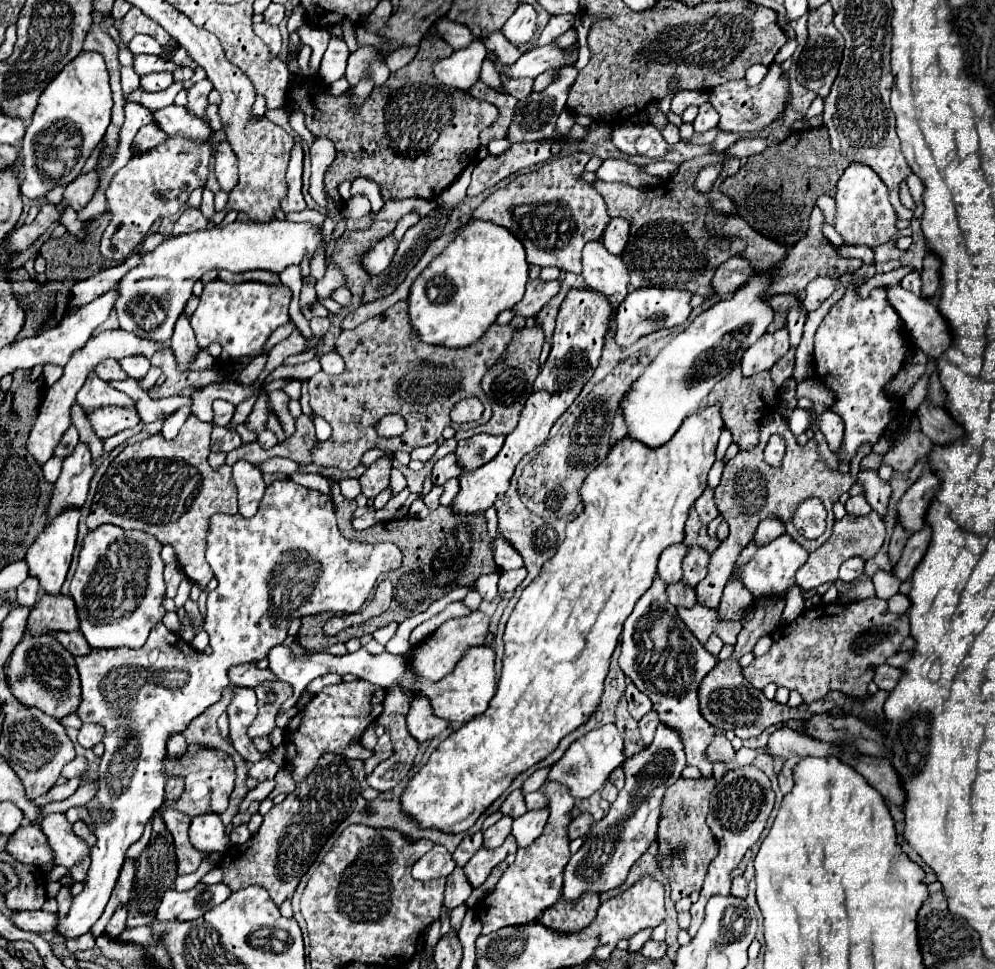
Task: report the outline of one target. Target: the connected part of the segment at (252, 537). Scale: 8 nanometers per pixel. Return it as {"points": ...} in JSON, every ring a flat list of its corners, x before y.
{"points":[[293,480,273,482,259,504,253,518,243,520,241,516,215,516,207,534,207,562,211,564,219,586,209,592,205,632,211,638,211,654,193,650,181,636,169,632,165,624,153,626,147,642,139,648,111,648,91,650,89,656,75,658,81,676,83,702,79,706,79,718,83,722,95,722,105,728,103,746,105,754,99,768,99,792,95,796,105,808,113,810,113,820,107,824,95,824,97,844,91,848,91,868,85,888,73,898,69,914,57,922,55,932,63,938,79,938,99,920,109,902,111,890,117,882,119,870,125,862,127,848,137,842,143,834,145,824,161,808,165,800,165,774,163,758,167,756,165,744,173,734,183,732,193,718,203,714,211,704,221,700,223,690,229,684,227,672,231,666,259,662,267,658,269,650,287,638,291,618,321,614,321,612,343,612,353,614,365,604,367,596,375,588,381,574,387,574,401,566,401,550,395,544,361,544,341,536,333,504,327,496,317,490,303,488]]}

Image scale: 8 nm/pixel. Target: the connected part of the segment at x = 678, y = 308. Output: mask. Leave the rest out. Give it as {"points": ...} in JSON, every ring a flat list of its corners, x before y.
{"points":[[643,288,643,290,635,290,631,292,623,304,619,306,619,312,615,316,617,322,617,336,615,340,621,346,629,346,635,340,643,338,645,334,651,334,655,330,661,328,673,328,683,324,689,314,691,314,691,292,689,290,673,290,673,288]]}

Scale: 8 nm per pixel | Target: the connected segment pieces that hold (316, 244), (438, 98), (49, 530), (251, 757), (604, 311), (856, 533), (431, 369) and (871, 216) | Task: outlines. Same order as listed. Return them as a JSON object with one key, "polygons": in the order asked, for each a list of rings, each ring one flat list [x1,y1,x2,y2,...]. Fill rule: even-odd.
{"polygons":[[[235,220,225,226,211,226,199,232,171,236,159,244,151,254,143,256,141,264,129,270,117,286,115,312,119,324,139,334,141,338,167,340,163,326,175,328,177,318,183,314,187,300,193,294,193,284,209,270,229,270,229,272,249,272,249,270,269,270,281,274,287,266,301,264,303,258,313,258,315,252,325,244,321,226,309,222,243,222]],[[425,38,419,44,419,52,413,58,413,62,397,72,391,72,389,80,373,88,367,102,363,102,361,110,351,112,349,110,349,96,331,96,327,94,327,88,317,80,297,80,291,84,291,90,287,94,287,110,293,112,301,108,305,112,305,126,321,138,329,138,335,144,337,156,335,162,325,172,325,192,327,196,341,206,341,196,337,192,341,182,353,182,355,178,369,178,377,182,383,192,385,200,403,200,403,198,425,198,435,200,455,178,475,160,475,152,481,144,479,132,499,116,499,110,485,102,473,98,469,92,461,92,457,88,415,88,415,86,439,86,441,82,433,76,433,64,435,60,441,60,453,52,447,42,441,38]],[[65,510,63,514,59,514,59,518,55,518,49,526,45,526,43,534,33,542,31,550,27,552,27,566,29,566,29,576,39,580,39,586,43,588,45,594,59,594,63,580,67,576,69,564,71,564,71,556,73,556,73,548,75,548,75,540,77,540,77,522,79,522,79,510]],[[235,688,235,696,227,708,229,714,229,736,233,748,247,760,247,762,257,762,263,758,261,752,253,746,251,738,247,736,247,728,257,716,257,698,255,690,243,690]],[[571,290,567,294,557,314,557,328,551,342,551,354,533,384,531,398,527,400,527,406,523,408,517,428,505,438,501,452,491,462,487,462,485,466,473,472,465,472,463,478,459,478,459,486,461,486,459,494,449,506,453,514,485,512,487,508,495,504,499,496,505,494,519,460,547,440,551,426,573,404,581,388,593,376,601,358,609,320,611,320,611,302,603,298,601,294,593,294,593,290]],[[869,512,867,516,845,514,843,520,835,522,831,538,819,550,815,550,813,554,809,554,809,560,805,562,805,566,799,568,799,572,797,572,797,584,801,586,801,590,813,590,813,588,817,588,821,584,835,582,839,566,845,560,849,560,853,556,859,556,863,560,873,558,879,552,883,540,885,540,885,524,883,524,883,520,881,520,881,516,877,512]],[[407,300,397,302,377,318,371,318,353,330,341,332,337,336,335,350,345,356,345,372,339,376,319,372,309,382,309,406,313,414,325,418,333,428,331,440,315,446,313,464,351,470,361,462,361,456,367,450,381,448,391,452,411,452,413,448,437,442,447,426,453,426,455,430,469,430,485,424,491,418,491,404,481,388,481,380,507,350,515,332,517,328,513,326,495,324,475,346,463,350,427,346,417,342,417,338,411,334],[469,396,483,402,483,416,477,422,453,424,449,420,451,408],[391,412,405,418,407,432,399,438,383,440,375,432,375,422]],[[851,162,843,176,837,182,837,218,835,218,835,230,845,238,849,244,865,244,869,248,875,248,879,244,889,242,895,234,895,222,897,216,889,204,887,188,883,186,881,178,867,166,859,162]]]}

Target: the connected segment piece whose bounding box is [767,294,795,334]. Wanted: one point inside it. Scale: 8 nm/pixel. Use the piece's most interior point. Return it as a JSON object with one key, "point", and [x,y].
{"point":[780,304]}

